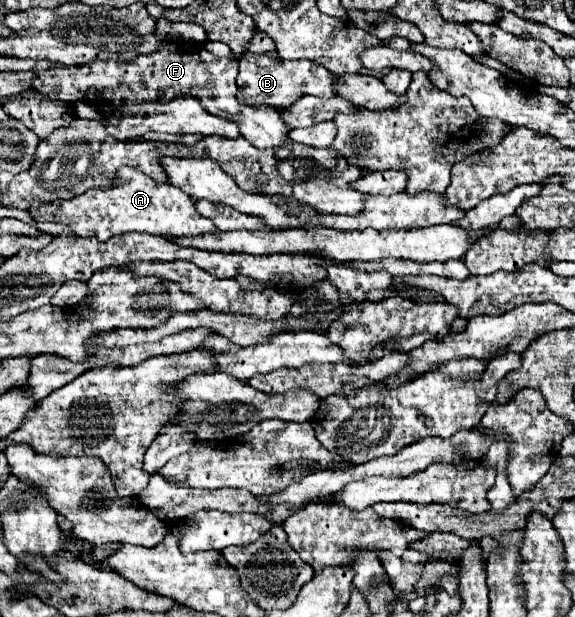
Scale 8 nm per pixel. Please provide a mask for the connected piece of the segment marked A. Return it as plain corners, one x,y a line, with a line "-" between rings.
131,167
121,169
119,177
125,179
125,183
117,187
89,189
83,195
77,195
67,201
41,203
29,209
29,213
35,221
65,223
77,237
97,237
99,241
105,241
113,235
121,235
127,231
141,231
151,235
169,233
173,237
181,237
181,235
201,235
215,229
215,225
209,219
197,213
193,199
189,199
189,195
185,195
181,189
173,185
159,185
147,175
141,175
141,171
133,171

